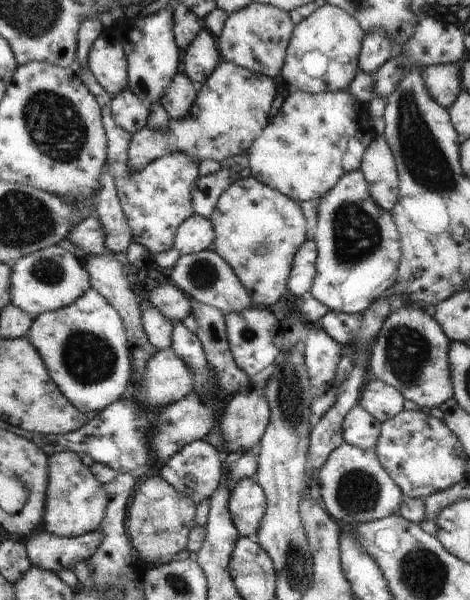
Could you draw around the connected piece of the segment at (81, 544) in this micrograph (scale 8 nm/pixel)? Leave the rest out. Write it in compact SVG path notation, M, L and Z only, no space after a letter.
M43 529L33 531L24 539L24 548L31 566L58 574L61 570L71 570L88 560L102 544L102 530L84 534L77 538L55 536Z

